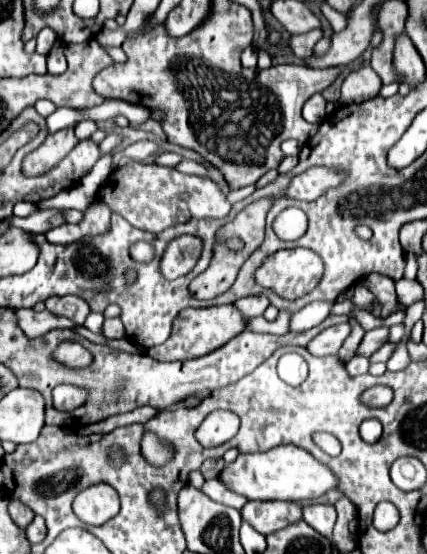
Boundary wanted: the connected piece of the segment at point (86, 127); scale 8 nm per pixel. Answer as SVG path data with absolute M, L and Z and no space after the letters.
M80 121L80 123L76 123L76 127L74 127L78 139L90 139L96 129L98 129L98 125L96 125L94 121Z

